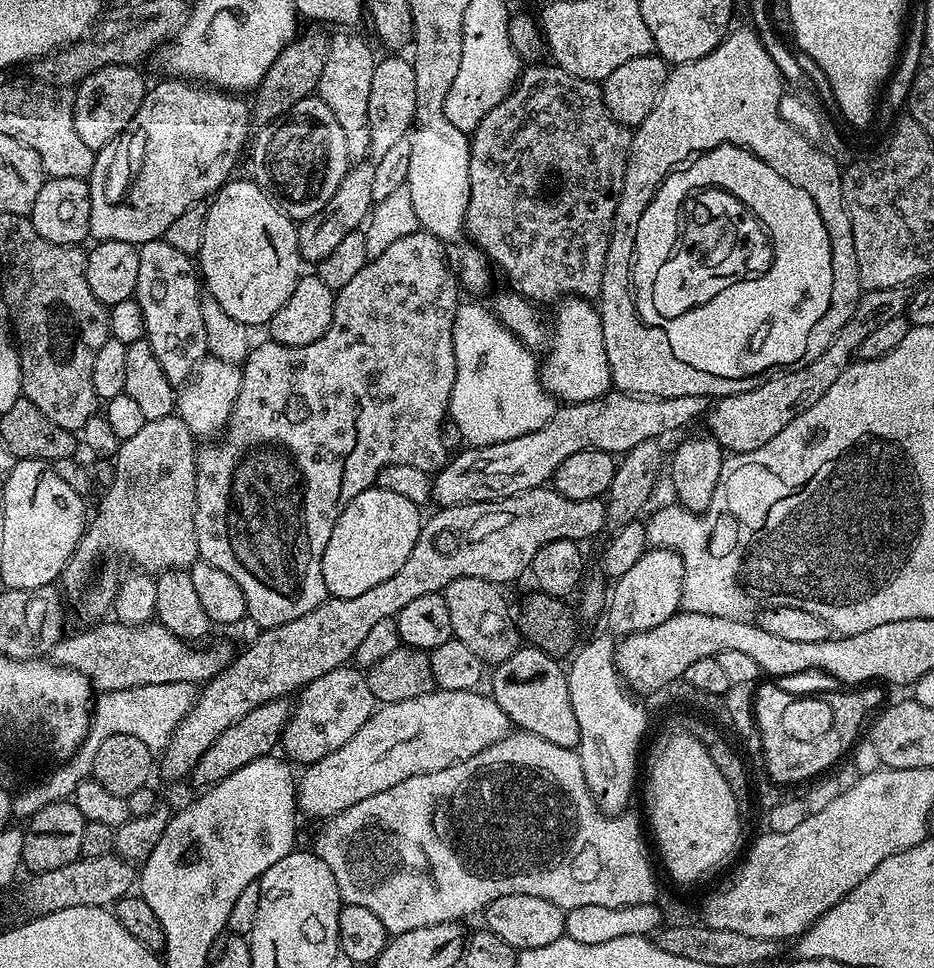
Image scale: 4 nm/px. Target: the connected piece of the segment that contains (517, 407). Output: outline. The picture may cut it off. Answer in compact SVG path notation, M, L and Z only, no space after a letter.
M468 302L461 303L460 309L454 314L454 362L456 363L456 373L454 374L454 390L450 394L450 402L448 403L448 416L450 417L451 427L453 424L460 431L460 436L465 440L463 442L465 445L481 448L482 446L494 446L498 442L510 442L510 438L522 438L522 434L534 434L534 430L542 430L542 426L546 426L546 422L550 422L550 418L554 418L558 401L542 386L537 357L489 307L484 305L483 308L480 304L468 304Z

